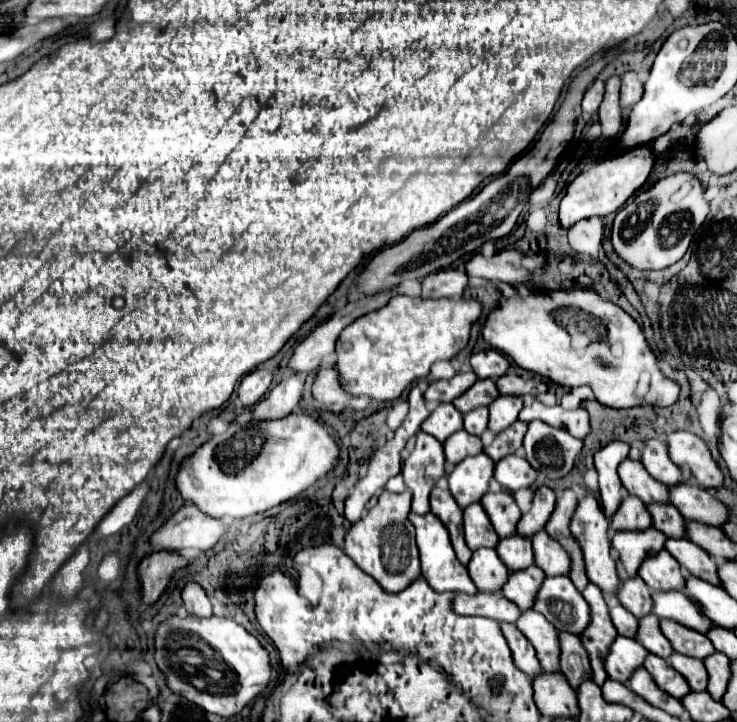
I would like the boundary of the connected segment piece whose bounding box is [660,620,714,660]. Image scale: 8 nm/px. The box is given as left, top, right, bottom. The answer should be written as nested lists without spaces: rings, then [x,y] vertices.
[[[660,620],[660,630],[668,638],[672,648],[680,654],[702,660],[704,656],[708,656],[708,652],[714,652],[712,642],[704,634],[684,628],[682,624],[676,624],[674,620]]]

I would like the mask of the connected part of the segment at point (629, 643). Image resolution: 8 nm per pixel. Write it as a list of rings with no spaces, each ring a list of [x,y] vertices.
[[[616,636],[606,656],[606,662],[604,662],[608,678],[626,682],[628,676],[636,670],[636,666],[642,666],[644,656],[646,656],[644,648],[640,648],[640,644],[636,644],[634,638]]]

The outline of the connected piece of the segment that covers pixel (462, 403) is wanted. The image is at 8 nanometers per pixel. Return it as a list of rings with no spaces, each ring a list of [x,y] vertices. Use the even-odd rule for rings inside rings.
[[[478,380],[472,388],[468,388],[462,396],[458,396],[452,404],[462,414],[466,414],[478,406],[488,406],[492,400],[496,400],[496,396],[500,396],[500,394],[496,390],[494,380]]]

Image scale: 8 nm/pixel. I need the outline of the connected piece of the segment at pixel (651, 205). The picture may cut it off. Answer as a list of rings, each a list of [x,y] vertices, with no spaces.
[[[680,170],[672,176],[658,180],[644,192],[636,194],[628,204],[620,208],[620,212],[614,218],[614,250],[630,266],[640,270],[662,270],[678,262],[686,254],[694,234],[708,216],[710,204],[706,202],[704,192],[706,188],[696,178],[696,174]]]

